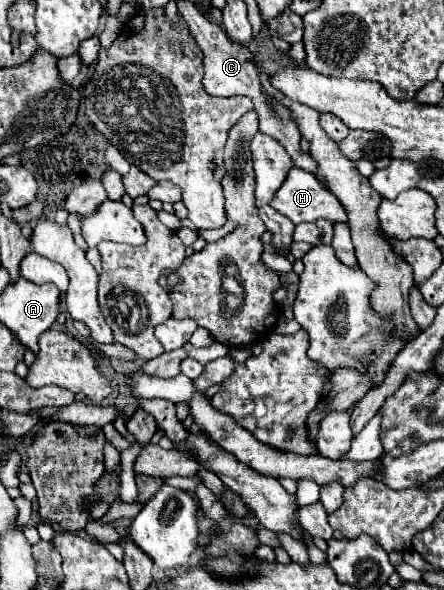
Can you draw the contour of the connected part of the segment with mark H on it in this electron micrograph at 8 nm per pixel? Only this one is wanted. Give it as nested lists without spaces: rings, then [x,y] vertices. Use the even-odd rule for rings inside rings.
[[[290,168],[282,188],[276,192],[274,200],[272,200],[272,206],[284,214],[286,218],[290,218],[294,224],[300,224],[300,222],[316,222],[320,218],[326,218],[326,220],[332,220],[332,222],[346,222],[348,216],[346,216],[346,210],[344,206],[340,206],[340,202],[334,198],[332,192],[328,192],[320,182],[316,182],[314,174],[302,170],[302,168]]]

